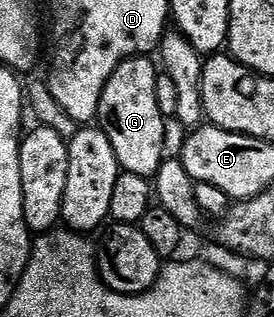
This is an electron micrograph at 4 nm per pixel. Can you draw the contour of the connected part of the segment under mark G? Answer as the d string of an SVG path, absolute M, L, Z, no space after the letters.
M147 57L126 59L109 77L99 98L97 126L109 137L120 168L151 179L163 164L167 147L168 120L157 105L157 81L160 72Z

